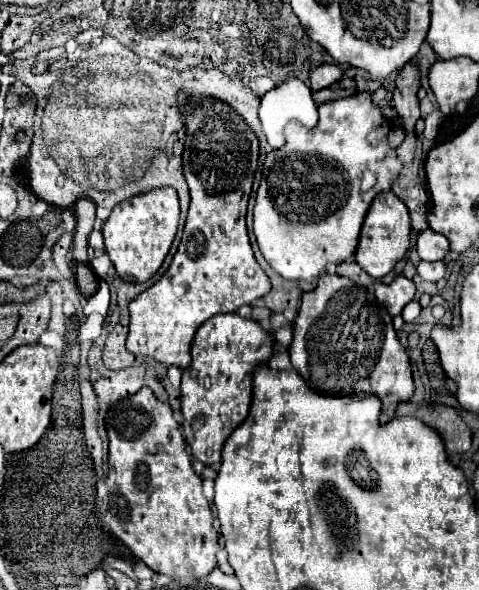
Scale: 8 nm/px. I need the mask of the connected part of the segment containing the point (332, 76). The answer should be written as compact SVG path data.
M322 64L322 66L318 66L316 70L310 72L310 88L316 92L316 90L332 86L340 78L342 78L342 70L338 66L334 66L334 64Z

